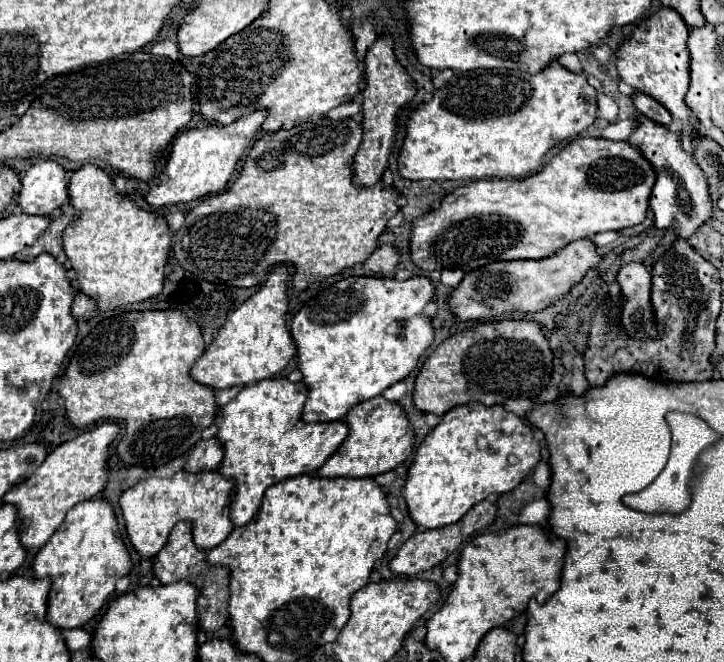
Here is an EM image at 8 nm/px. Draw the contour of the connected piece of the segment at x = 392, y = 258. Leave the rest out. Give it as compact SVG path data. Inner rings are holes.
M383 244L363 262L363 268L369 274L389 274L395 270L397 262L399 262L399 252L391 244Z

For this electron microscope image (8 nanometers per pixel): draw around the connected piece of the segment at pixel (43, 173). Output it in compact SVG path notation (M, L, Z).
M41 160L23 174L17 200L23 214L47 216L67 200L67 174L55 160Z

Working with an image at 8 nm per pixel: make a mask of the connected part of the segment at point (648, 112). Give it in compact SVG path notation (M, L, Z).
M633 92L631 98L633 98L635 108L637 108L641 114L645 114L647 118L651 118L651 120L663 124L663 126L669 126L671 114L669 114L661 104L657 104L657 100L653 100L651 96L647 96L647 94L643 94L643 92Z

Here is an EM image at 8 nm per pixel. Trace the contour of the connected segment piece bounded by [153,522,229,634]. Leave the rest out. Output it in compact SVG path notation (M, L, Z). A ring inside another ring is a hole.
M177 522L165 548L153 558L153 572L161 584L189 582L199 590L197 598L197 626L201 632L211 634L227 622L227 602L229 602L229 572L221 566L209 566L205 560L207 552L199 550L191 536L191 522Z

